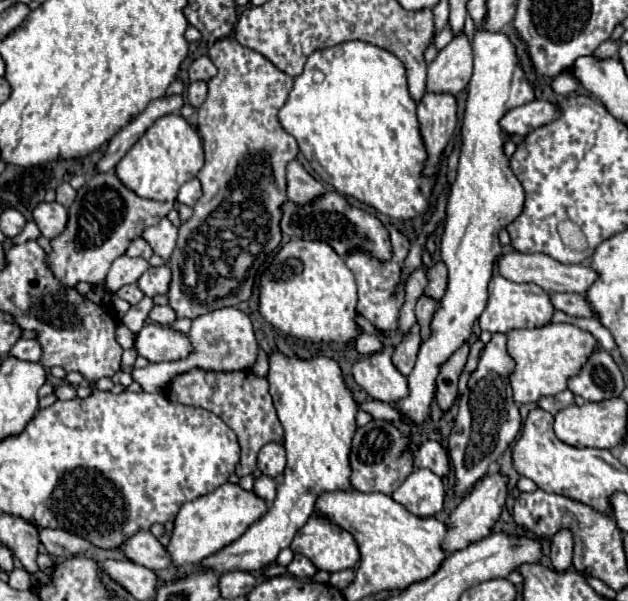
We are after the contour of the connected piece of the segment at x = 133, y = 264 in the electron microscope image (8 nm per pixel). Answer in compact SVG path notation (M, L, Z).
M122 255L122 257L118 257L118 259L112 263L112 267L110 267L108 275L106 275L106 283L104 283L104 285L106 285L112 293L116 293L120 287L130 285L130 283L136 283L146 269L150 269L150 265L148 265L146 259Z

